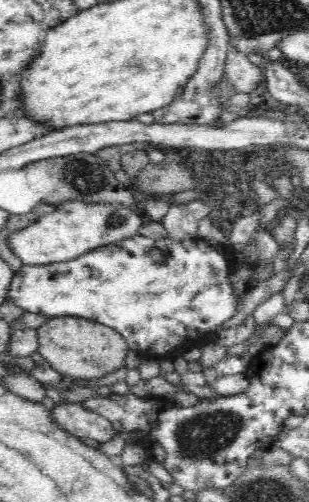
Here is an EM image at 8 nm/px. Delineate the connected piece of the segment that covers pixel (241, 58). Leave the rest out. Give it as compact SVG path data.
M231 47L224 67L224 78L235 93L253 94L263 77L262 66L255 66L245 53Z

